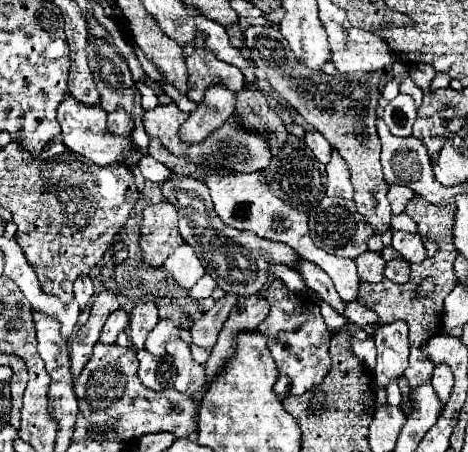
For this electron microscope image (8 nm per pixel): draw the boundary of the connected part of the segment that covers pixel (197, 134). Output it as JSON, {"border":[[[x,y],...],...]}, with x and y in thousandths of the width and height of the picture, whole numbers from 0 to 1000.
{"border":[[[453,188],[440,201],[436,223],[427,223],[423,241],[385,277],[385,308],[393,316],[427,316],[453,290],[462,290],[496,250],[504,232],[504,210],[491,206],[479,188]]]}

